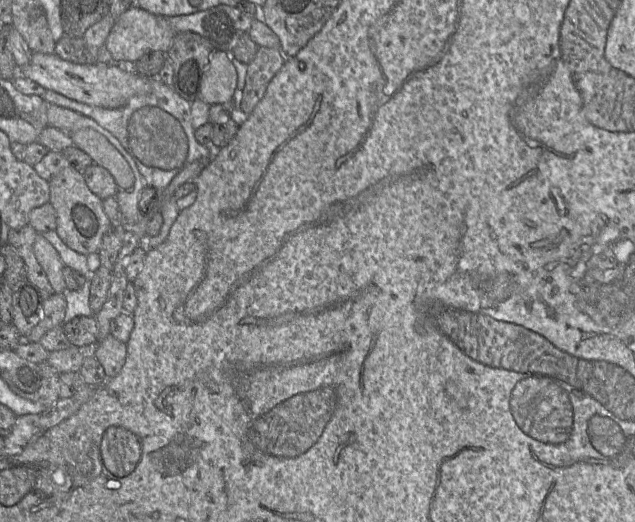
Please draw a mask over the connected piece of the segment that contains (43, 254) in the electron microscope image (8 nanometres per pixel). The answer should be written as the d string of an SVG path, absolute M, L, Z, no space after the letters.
M37 233L33 251L54 292L62 294L66 289L62 274L62 268L65 264L62 262L57 250L42 234Z

